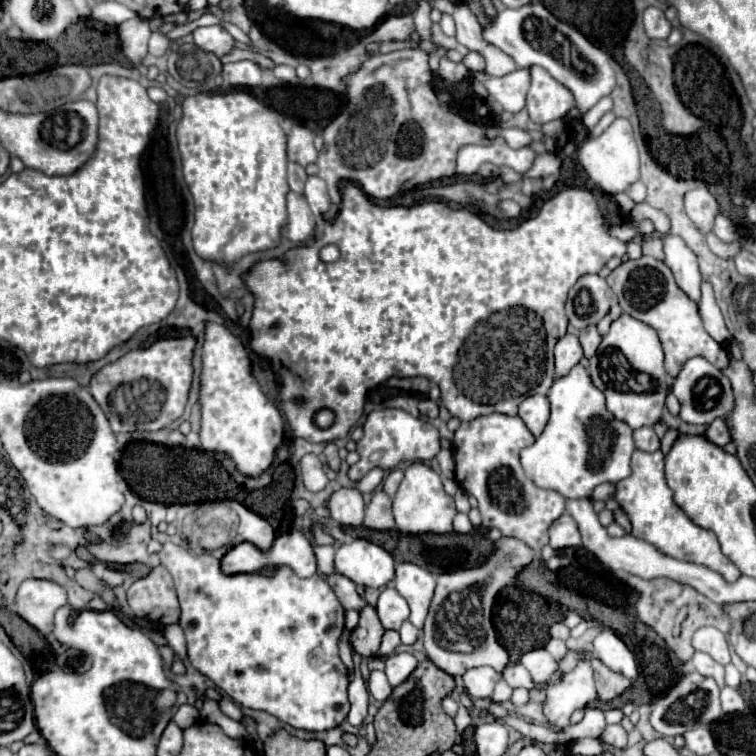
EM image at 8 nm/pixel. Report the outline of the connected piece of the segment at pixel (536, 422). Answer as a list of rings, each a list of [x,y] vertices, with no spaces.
[[[528,396],[518,410],[518,416],[522,418],[522,422],[528,426],[528,430],[538,436],[542,434],[542,426],[546,426],[548,418],[550,418],[550,404],[546,402],[546,396]]]

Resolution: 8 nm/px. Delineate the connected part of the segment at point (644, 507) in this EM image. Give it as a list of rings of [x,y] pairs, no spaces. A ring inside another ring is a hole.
[[[636,450],[632,454],[632,474],[630,474],[630,478],[616,484],[614,500],[620,504],[620,508],[630,518],[632,536],[650,542],[652,546],[656,546],[658,552],[672,556],[676,560],[704,564],[704,566],[720,572],[728,582],[734,582],[734,578],[740,578],[740,570],[736,568],[736,564],[732,564],[722,554],[716,534],[696,526],[674,504],[670,488],[666,486],[666,478],[664,478],[664,454],[662,454],[662,450],[656,450],[656,452]]]

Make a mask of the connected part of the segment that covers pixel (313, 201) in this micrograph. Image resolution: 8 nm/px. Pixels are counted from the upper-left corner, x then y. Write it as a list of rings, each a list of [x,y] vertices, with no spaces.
[[[310,176],[306,180],[304,196],[306,196],[308,204],[310,204],[310,210],[316,216],[322,216],[324,212],[328,212],[328,208],[330,208],[330,196],[328,196],[328,190],[326,190],[326,182],[322,182],[322,178]]]

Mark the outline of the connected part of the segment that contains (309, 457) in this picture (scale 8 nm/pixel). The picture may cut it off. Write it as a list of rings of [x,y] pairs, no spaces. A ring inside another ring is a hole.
[[[306,454],[302,460],[302,478],[304,478],[304,486],[310,490],[310,492],[320,492],[326,488],[328,484],[328,478],[322,470],[322,464],[318,460],[316,454]]]

